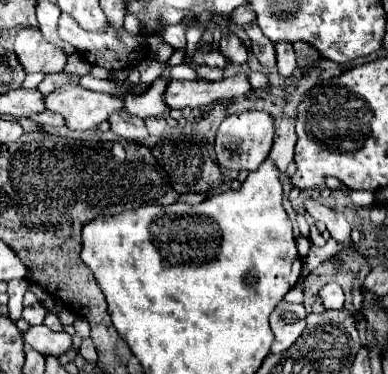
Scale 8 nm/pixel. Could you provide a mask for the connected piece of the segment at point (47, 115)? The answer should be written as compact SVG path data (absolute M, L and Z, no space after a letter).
M40 111L38 115L32 115L30 119L36 121L36 123L40 123L40 125L64 125L62 117L56 115L56 113L52 113L52 111Z

